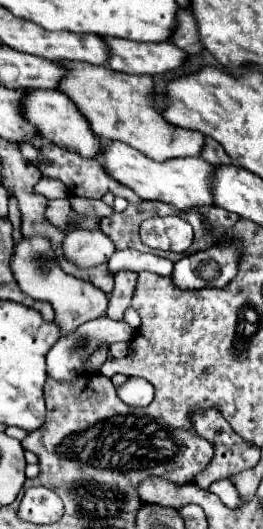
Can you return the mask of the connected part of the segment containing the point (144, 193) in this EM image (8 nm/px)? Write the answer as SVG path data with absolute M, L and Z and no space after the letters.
M109 140L109 142L101 144L101 150L95 158L101 160L103 170L109 176L113 176L123 186L131 188L143 200L161 200L161 202L173 204L179 210L189 210L193 206L213 204L213 196L209 190L209 180L211 180L213 168L201 156L197 156L197 158L171 158L165 162L155 162L155 160L149 160L145 154L137 152L135 148L129 148L123 142Z

